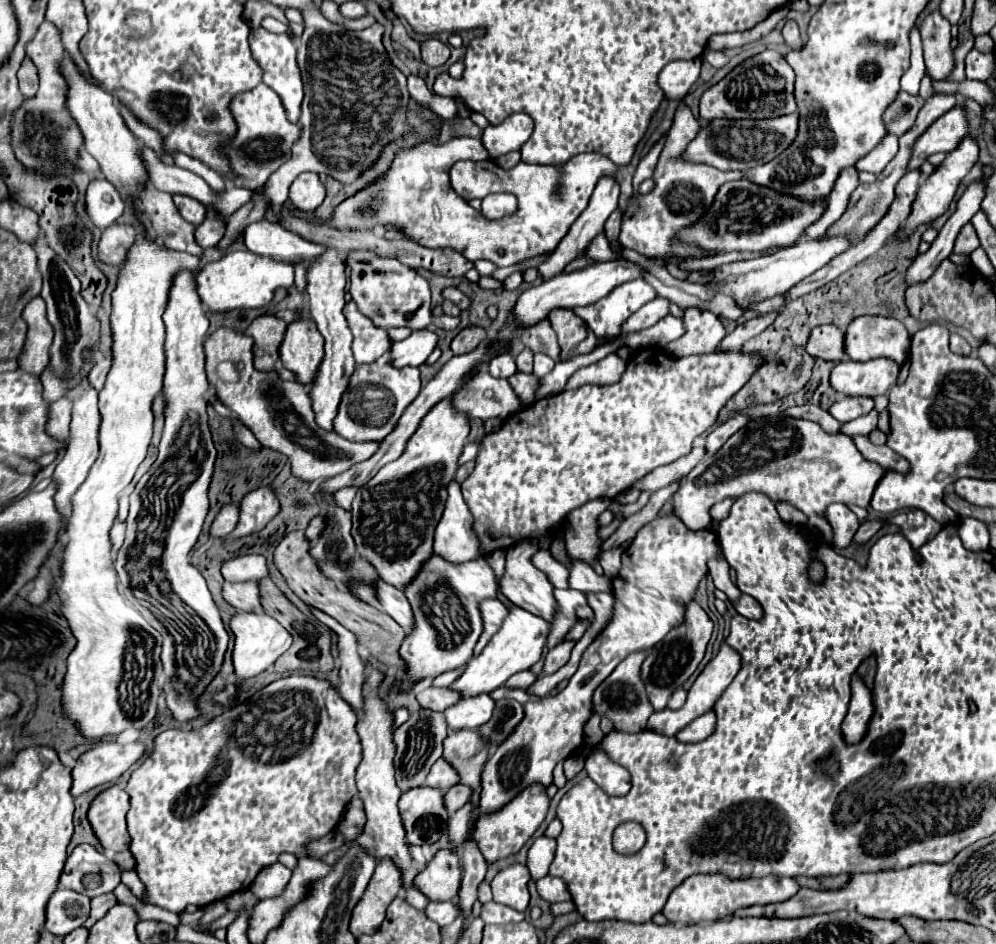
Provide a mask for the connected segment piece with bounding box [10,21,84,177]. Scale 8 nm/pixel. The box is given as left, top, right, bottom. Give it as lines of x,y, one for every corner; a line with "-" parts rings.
44,21
40,25
34,39
26,45
26,55
34,61
34,65
38,65
40,89
32,99
24,99
18,107
18,113
14,113
14,125
10,133
10,145
14,149
14,155
18,157
22,167
34,173
42,173
46,177
74,173
84,139
76,121
70,119
66,109
68,83
60,73
60,63
66,57
66,49
62,45
62,39
58,37
58,29
54,29
50,21

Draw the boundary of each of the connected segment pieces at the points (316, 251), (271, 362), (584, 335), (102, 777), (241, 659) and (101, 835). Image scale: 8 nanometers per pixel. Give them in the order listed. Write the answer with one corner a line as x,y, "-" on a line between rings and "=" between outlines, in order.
256,221
248,225
244,231
244,243
248,251
256,255
268,255
280,261
294,261
294,259
312,259
322,253
322,245
310,243
296,233
282,229
270,221
=
262,315
252,321
252,325
246,329
246,335
254,339
256,345
256,359
254,367
258,371
272,371
278,357
278,349
282,343
282,337
286,333
286,321
282,321
276,315
=
554,309
550,311
548,321
558,335
562,359
570,359
580,353
590,353
596,345
602,343
594,337
594,333
590,333
586,323
578,315
574,315
572,309
=
106,741
88,749
72,769
74,783
70,793
78,797
98,785
116,781
138,759
144,757
144,751
146,747
142,743
120,745
116,741
=
236,611
230,619
230,629
236,635
236,643
234,643
234,669
238,673
238,677
248,679
248,677
256,677
258,673
262,673
264,669
268,669
270,665
274,665
274,661
290,647
292,637
290,633
270,615
266,613
244,613
244,611
=
112,785
98,793
98,797
90,803
90,825
94,835
106,853
126,851
130,845
130,835
126,831
126,813
130,809
128,793

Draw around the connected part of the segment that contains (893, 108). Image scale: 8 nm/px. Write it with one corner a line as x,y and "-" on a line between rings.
900,91
898,99
884,113
884,123
886,123
888,131
898,137
902,133
906,133
914,125
916,115
922,109
922,105
924,105
922,97
908,95
906,91

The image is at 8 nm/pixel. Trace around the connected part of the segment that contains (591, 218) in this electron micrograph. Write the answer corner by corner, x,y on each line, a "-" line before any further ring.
602,177
602,179
598,181
598,185
596,185
596,189
594,189
594,193
592,193
592,199
590,199
590,205
586,207
586,211
574,221
574,225
570,227
568,235
566,235
566,237
560,241
560,245
548,255
548,259
538,265
538,271
540,271
542,279
552,279
552,277
564,273
564,267
566,267
568,263
572,263
574,259
578,259
578,257
582,257
582,255
586,253
586,249
588,249
588,245
592,243
592,239
594,239
598,233
602,233
604,221
608,219
608,215
618,207
618,195
620,195
620,185
618,185
616,179
612,179
612,177

